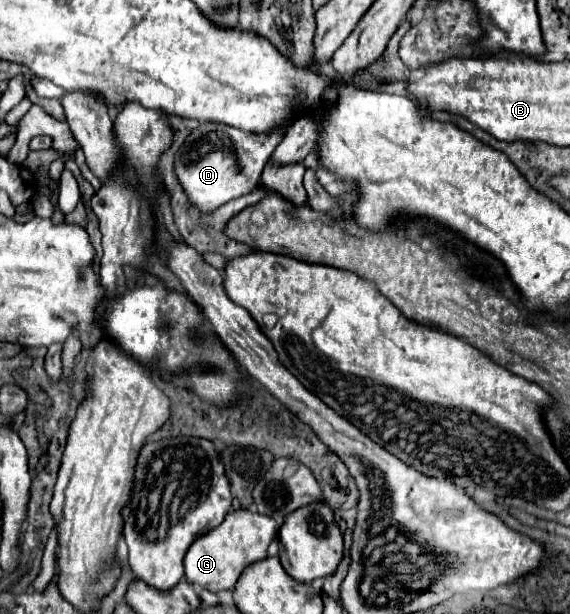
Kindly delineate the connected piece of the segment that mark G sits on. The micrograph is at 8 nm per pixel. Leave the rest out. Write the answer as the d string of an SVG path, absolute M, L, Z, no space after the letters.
M247 508L233 510L225 516L225 520L209 530L207 534L195 540L185 554L185 576L189 584L199 588L219 592L233 590L239 574L253 562L263 560L267 556L267 548L277 534L277 524L273 518L263 516L259 512L251 512Z

